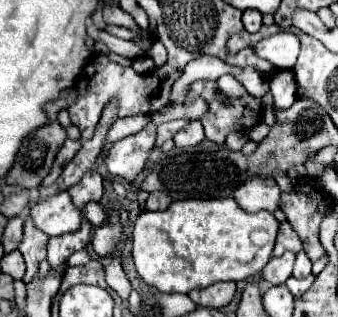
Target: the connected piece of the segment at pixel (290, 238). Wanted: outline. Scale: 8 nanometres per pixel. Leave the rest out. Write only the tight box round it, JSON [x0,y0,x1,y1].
[273,221,303,257]

